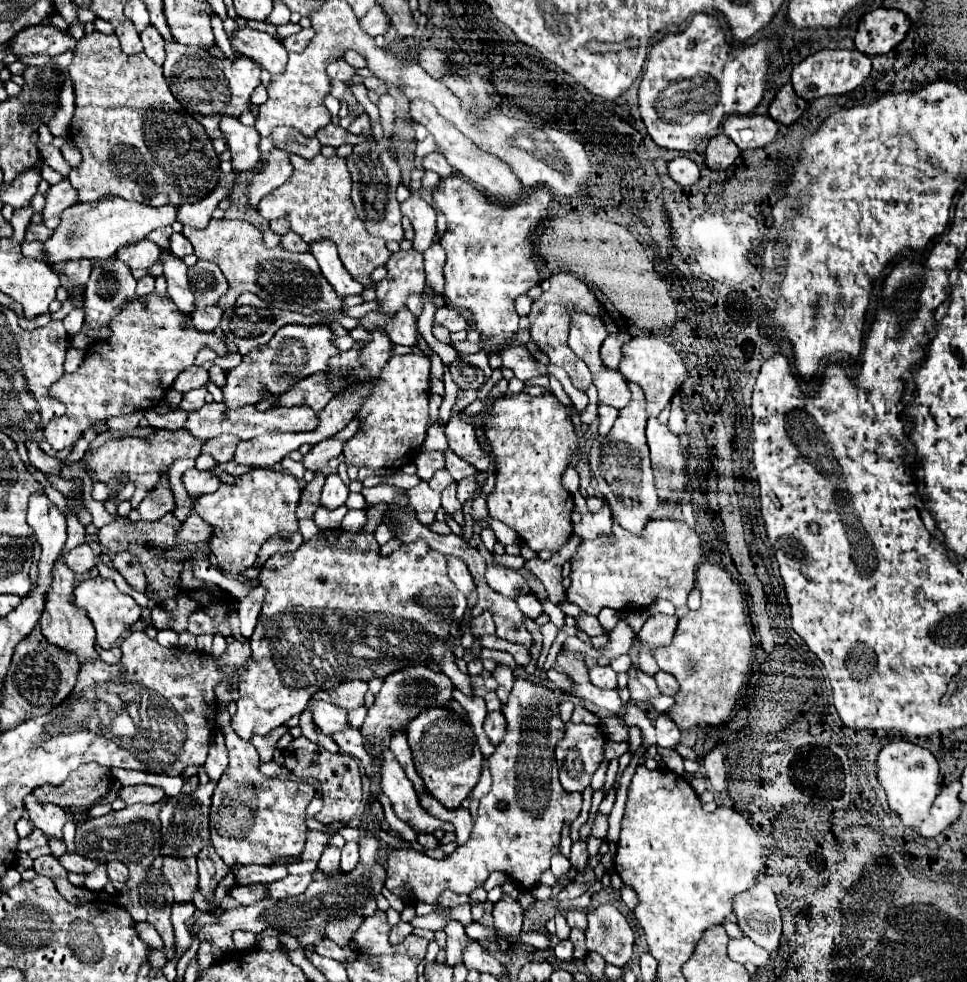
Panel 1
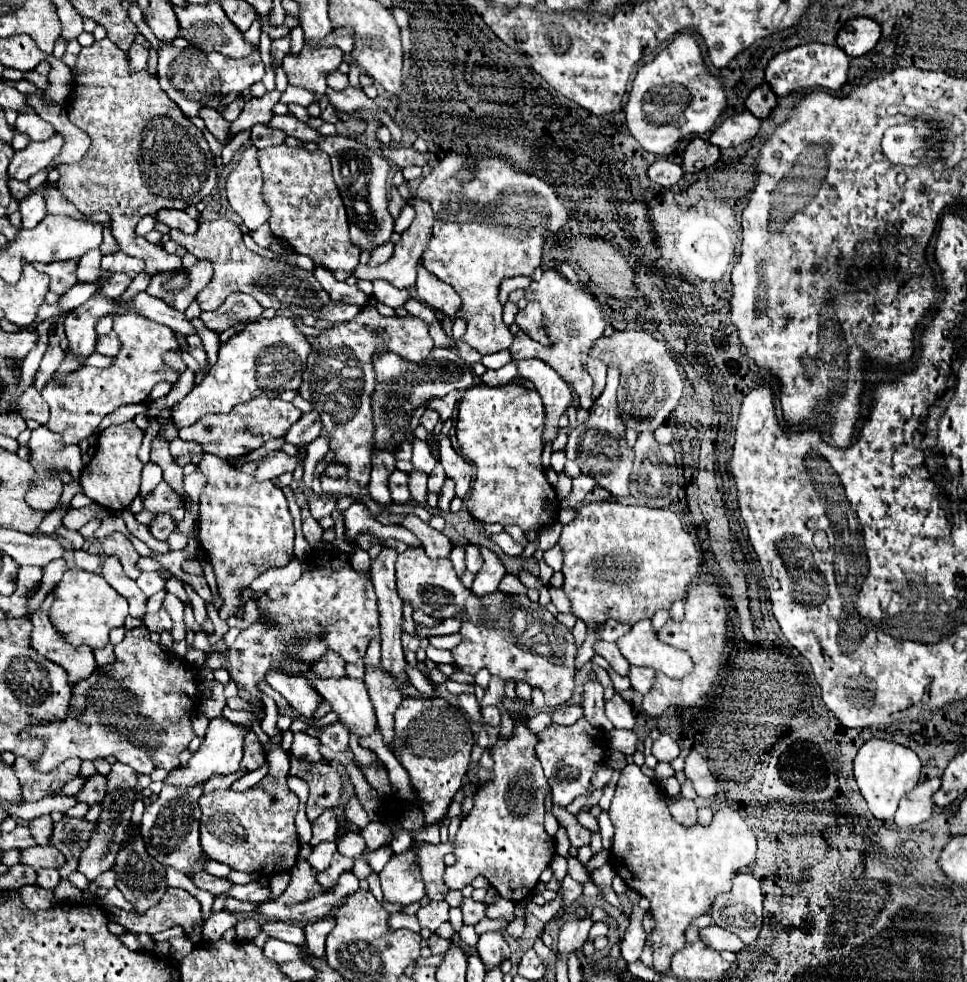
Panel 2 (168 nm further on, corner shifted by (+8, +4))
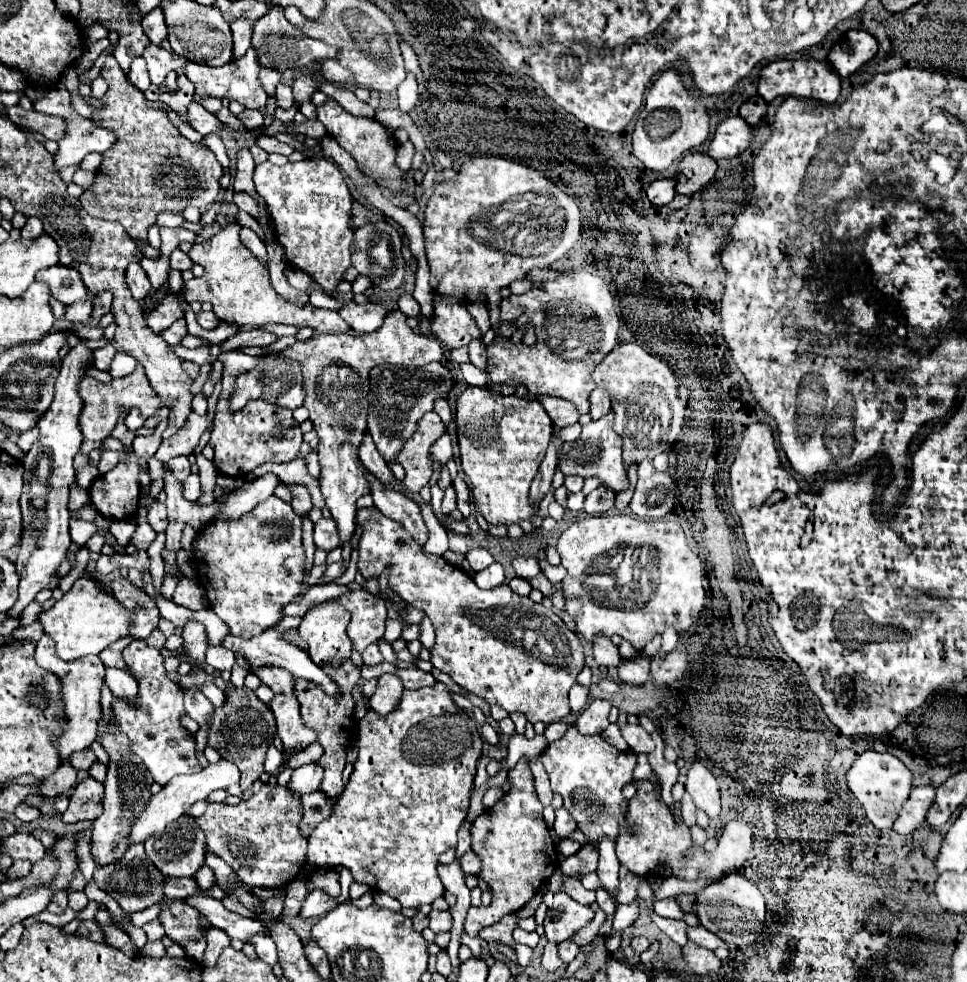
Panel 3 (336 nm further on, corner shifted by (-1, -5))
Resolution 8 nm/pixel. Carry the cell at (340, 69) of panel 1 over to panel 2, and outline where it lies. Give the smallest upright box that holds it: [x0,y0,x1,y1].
[327,69,349,91]

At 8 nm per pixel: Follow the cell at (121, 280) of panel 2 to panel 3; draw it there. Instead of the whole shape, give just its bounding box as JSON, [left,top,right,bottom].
[92,294,110,318]

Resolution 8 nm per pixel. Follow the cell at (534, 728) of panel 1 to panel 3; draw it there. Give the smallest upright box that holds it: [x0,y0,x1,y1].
[464,760,558,936]

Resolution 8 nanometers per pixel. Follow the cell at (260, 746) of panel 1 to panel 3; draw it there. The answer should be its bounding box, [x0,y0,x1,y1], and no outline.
[206,682,276,796]

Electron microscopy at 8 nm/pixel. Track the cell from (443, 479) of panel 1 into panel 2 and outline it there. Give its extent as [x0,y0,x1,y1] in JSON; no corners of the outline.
[409,471,428,505]

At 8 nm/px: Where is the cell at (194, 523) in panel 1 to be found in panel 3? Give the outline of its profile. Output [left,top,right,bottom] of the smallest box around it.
[132,518,156,550]

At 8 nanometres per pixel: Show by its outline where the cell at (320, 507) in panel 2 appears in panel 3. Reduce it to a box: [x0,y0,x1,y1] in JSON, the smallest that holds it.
[314,518,338,552]

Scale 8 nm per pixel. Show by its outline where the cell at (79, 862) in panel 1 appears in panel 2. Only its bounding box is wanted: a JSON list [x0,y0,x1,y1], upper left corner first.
[21,845,67,869]

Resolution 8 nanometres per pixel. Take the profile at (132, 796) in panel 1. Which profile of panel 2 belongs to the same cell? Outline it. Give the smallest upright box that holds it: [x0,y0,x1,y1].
[79,775,107,805]

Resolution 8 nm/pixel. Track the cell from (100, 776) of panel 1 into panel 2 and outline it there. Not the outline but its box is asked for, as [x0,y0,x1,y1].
[15,757,81,801]

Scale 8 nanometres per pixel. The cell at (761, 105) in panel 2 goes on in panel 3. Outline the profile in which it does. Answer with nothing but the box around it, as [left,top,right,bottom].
[740,96,766,126]

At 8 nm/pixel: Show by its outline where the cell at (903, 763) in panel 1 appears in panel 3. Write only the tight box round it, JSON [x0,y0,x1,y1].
[846,750,912,830]

